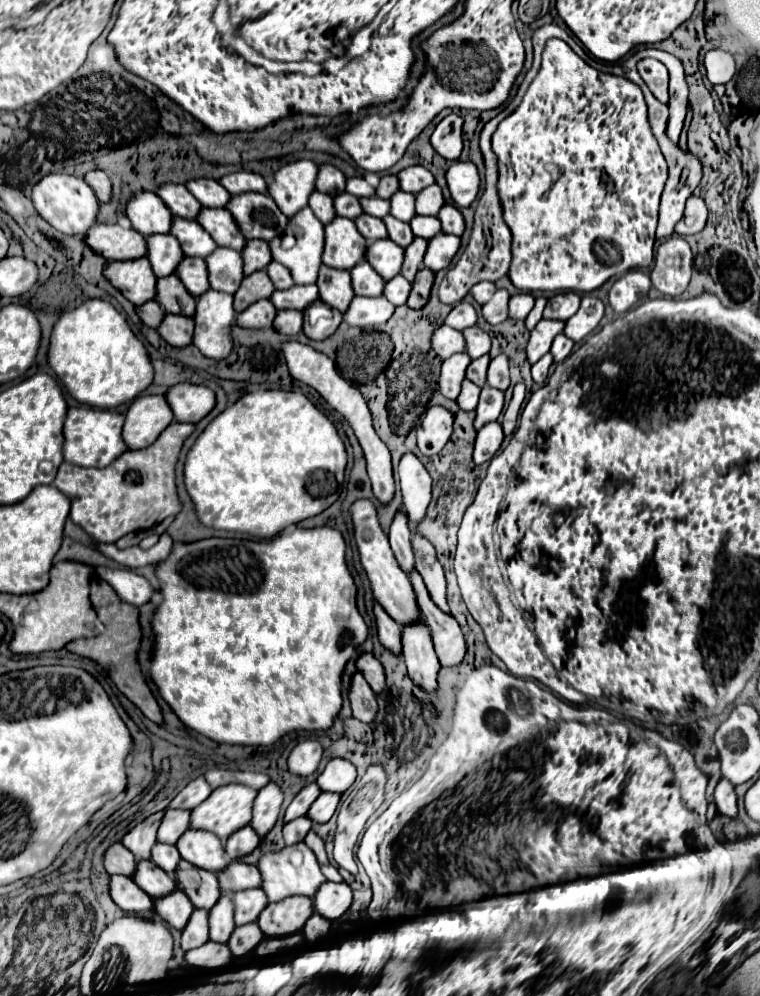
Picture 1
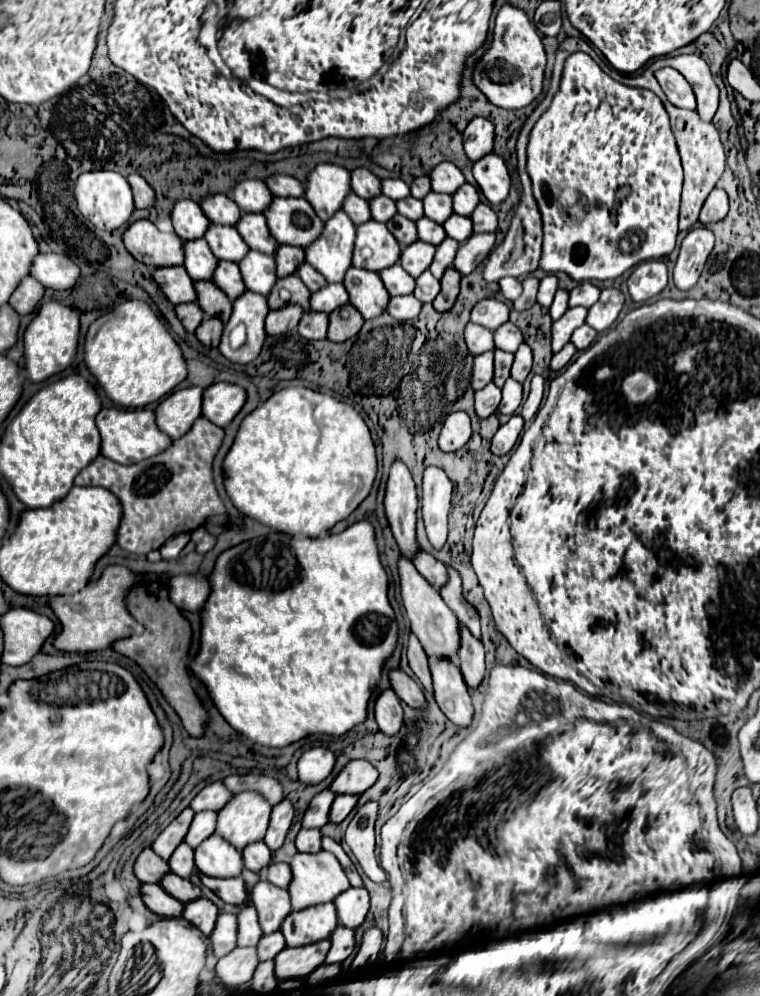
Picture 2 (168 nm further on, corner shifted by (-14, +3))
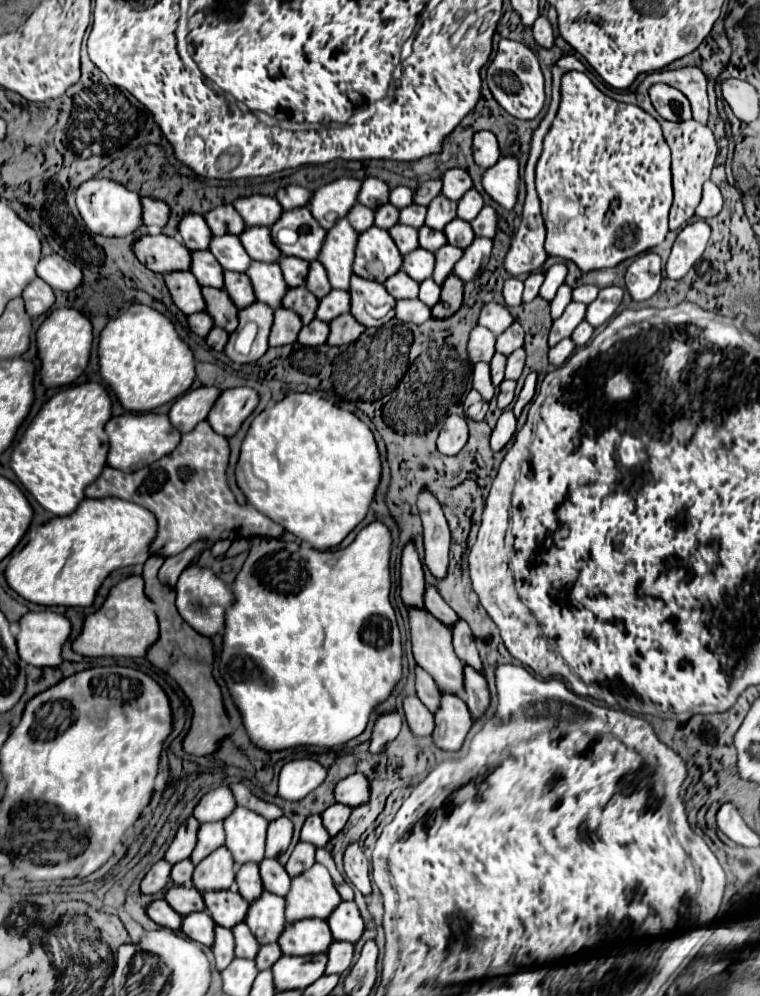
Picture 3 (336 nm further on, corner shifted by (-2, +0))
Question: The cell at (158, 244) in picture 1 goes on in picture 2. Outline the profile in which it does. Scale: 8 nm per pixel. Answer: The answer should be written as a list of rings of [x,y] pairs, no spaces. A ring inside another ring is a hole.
[[[204,238],[186,242],[186,262],[184,268],[194,280],[212,280],[214,270],[218,266],[218,258],[212,254],[208,242]]]

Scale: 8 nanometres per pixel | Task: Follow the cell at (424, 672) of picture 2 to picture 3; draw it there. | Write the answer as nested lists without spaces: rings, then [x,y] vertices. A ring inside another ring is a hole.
[[[414,667],[414,683],[416,683],[416,697],[434,713],[438,709],[440,703],[440,689],[434,683],[434,679],[422,669],[422,667]]]

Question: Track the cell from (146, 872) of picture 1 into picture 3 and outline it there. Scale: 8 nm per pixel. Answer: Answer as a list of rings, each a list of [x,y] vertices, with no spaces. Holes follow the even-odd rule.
[[[172,887],[172,889],[166,891],[164,899],[182,917],[188,915],[188,913],[204,911],[206,909],[204,899],[202,899],[202,893],[198,889],[194,889],[194,887]]]

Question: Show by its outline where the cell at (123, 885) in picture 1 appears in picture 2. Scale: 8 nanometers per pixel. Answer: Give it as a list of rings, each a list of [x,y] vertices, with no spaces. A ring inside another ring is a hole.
[[[142,884],[142,900],[154,914],[164,918],[178,918],[182,916],[182,910],[184,910],[182,902],[178,902],[166,890],[154,884]]]

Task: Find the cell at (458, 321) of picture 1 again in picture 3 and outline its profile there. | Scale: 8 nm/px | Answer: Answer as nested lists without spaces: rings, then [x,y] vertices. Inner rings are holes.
[[[486,303],[482,309],[480,309],[480,315],[478,315],[478,325],[490,329],[494,335],[500,335],[506,327],[512,325],[512,315],[508,313],[508,307],[506,305],[500,305],[500,303]]]

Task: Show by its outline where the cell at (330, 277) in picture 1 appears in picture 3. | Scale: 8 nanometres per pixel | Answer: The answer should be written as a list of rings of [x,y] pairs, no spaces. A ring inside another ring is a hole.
[[[354,275],[350,279],[348,293],[350,293],[350,313],[364,327],[380,327],[380,319],[374,319],[366,313],[366,309],[364,309],[366,303],[370,303],[374,307],[380,307],[386,303],[394,305],[394,299],[388,295],[388,291],[384,289],[382,283],[368,281],[368,279],[362,279],[358,275]]]

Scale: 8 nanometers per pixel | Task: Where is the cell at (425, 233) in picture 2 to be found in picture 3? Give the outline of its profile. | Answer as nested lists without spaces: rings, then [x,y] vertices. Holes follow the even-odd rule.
[[[422,227],[418,229],[418,241],[420,241],[420,247],[426,249],[426,251],[438,251],[442,245],[446,245],[446,237],[442,231],[434,231],[430,227]]]

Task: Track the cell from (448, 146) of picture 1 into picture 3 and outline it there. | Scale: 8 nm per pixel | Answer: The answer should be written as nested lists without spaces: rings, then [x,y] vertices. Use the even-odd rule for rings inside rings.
[[[490,131],[474,133],[474,137],[472,137],[472,157],[474,157],[474,163],[482,169],[488,169],[498,161],[500,149],[498,149],[498,141],[496,141],[494,133],[490,133]]]

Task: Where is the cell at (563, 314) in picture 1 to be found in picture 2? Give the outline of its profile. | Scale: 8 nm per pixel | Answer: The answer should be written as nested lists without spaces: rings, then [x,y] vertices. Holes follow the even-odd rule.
[[[584,282],[580,286],[576,286],[572,292],[570,292],[570,302],[568,306],[574,308],[574,306],[586,306],[590,308],[592,304],[598,302],[598,296],[600,296],[600,288],[596,288],[594,284],[590,282]]]

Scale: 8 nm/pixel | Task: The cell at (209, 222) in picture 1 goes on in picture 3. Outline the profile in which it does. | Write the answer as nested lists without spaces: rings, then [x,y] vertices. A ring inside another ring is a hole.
[[[256,225],[256,227],[246,227],[244,233],[240,235],[240,241],[246,249],[246,253],[254,259],[254,261],[278,261],[280,259],[280,249],[272,243],[270,237],[270,229]]]

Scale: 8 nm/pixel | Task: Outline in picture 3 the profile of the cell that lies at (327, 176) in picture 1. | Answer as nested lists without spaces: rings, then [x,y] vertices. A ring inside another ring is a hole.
[[[368,177],[362,181],[362,189],[358,193],[358,203],[366,205],[370,209],[376,209],[376,207],[388,203],[388,191],[390,191],[390,187],[382,179]]]

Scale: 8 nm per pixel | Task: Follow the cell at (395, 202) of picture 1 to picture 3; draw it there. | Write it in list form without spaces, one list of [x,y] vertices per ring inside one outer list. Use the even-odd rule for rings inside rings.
[[[438,195],[428,205],[426,225],[430,229],[440,229],[442,231],[454,217],[456,217],[456,201],[450,201],[444,195]]]

